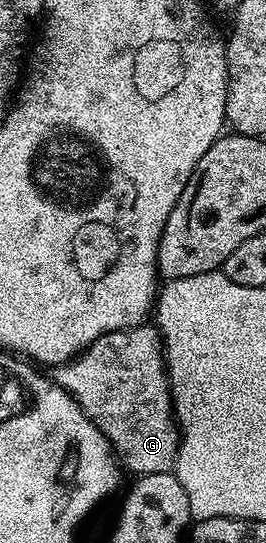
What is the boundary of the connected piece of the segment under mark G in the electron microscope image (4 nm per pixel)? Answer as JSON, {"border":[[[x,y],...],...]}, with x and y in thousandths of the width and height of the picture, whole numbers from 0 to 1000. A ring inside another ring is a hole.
{"border":[[[571,595],[519,597],[511,604],[466,604],[372,621],[301,656],[274,657],[248,670],[211,672],[192,698],[274,727],[323,770],[391,799],[466,867],[474,862],[526,878],[628,869],[662,856],[680,797],[650,762],[650,729],[635,722],[635,687],[620,681],[605,613]]]}

